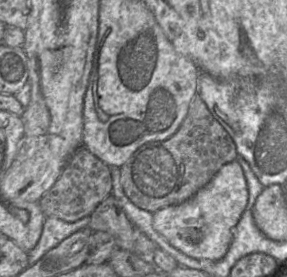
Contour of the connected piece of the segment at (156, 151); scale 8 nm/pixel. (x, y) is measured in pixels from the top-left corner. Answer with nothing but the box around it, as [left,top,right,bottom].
[120,94,237,213]

